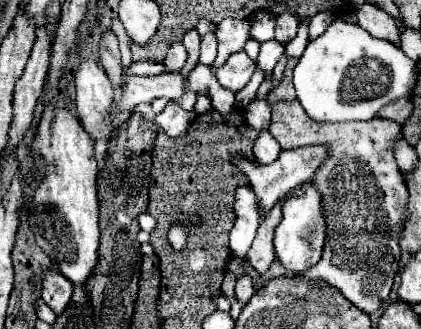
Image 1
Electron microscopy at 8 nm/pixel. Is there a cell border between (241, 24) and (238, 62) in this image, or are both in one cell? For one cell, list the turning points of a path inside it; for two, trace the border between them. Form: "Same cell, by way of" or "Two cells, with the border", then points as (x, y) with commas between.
Two cells, with the border (216, 72), (225, 64), (225, 61), (227, 61), (227, 59), (231, 55), (233, 55), (233, 53), (237, 53), (237, 51), (244, 50)

